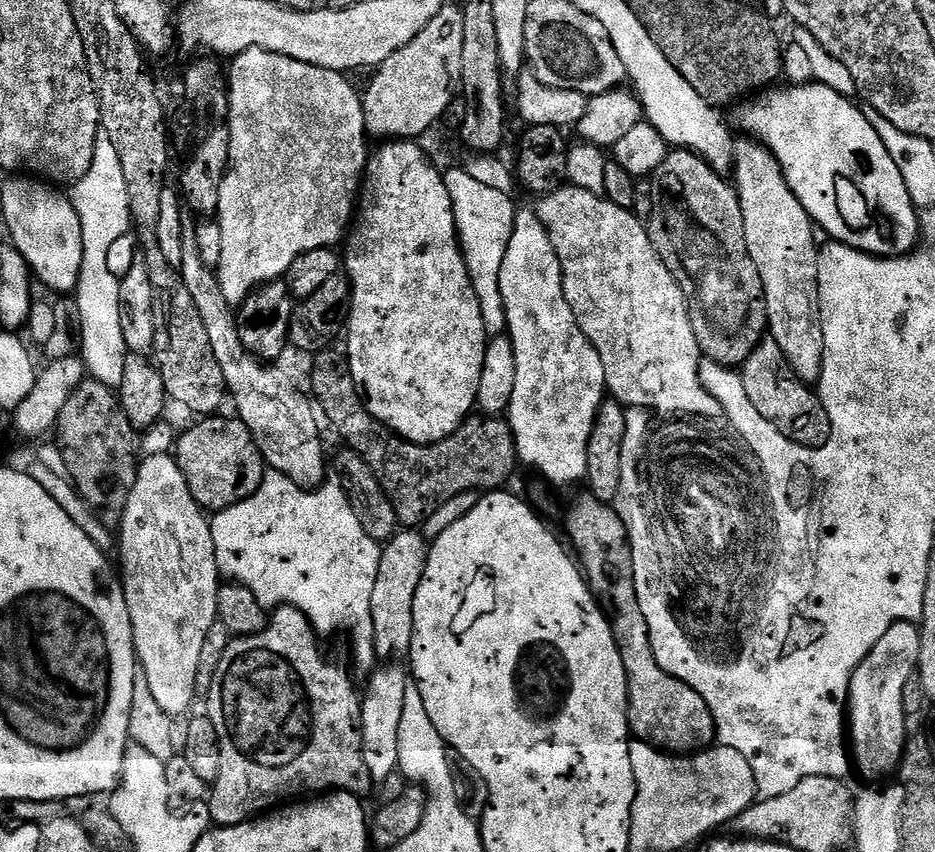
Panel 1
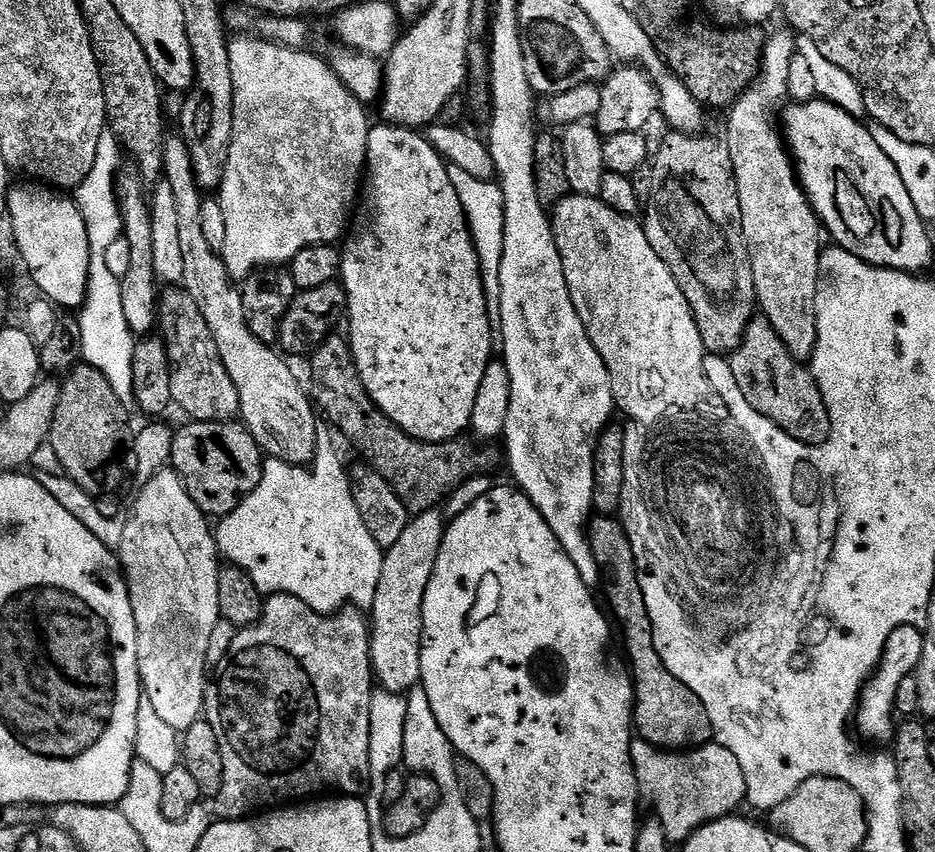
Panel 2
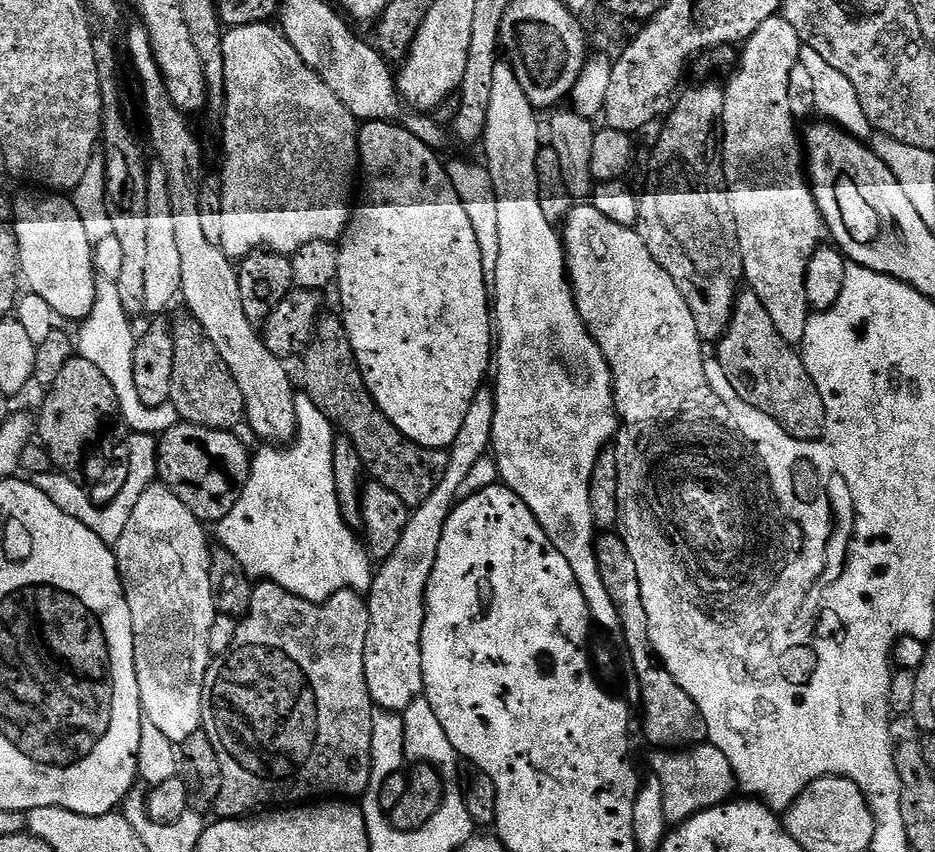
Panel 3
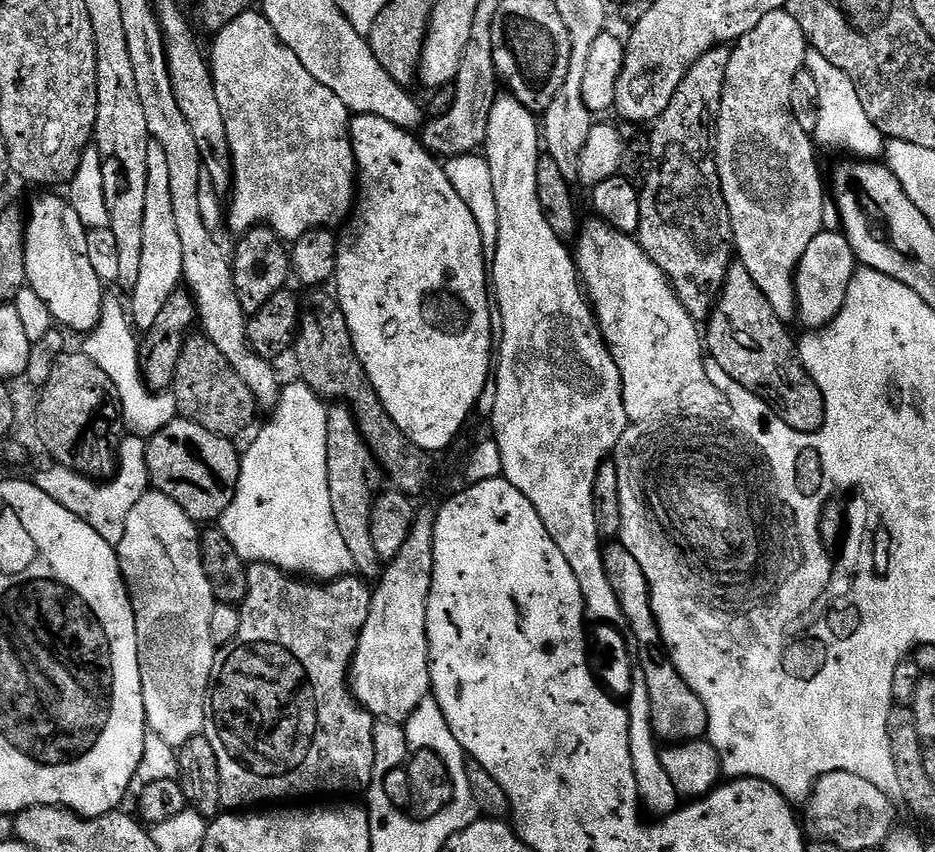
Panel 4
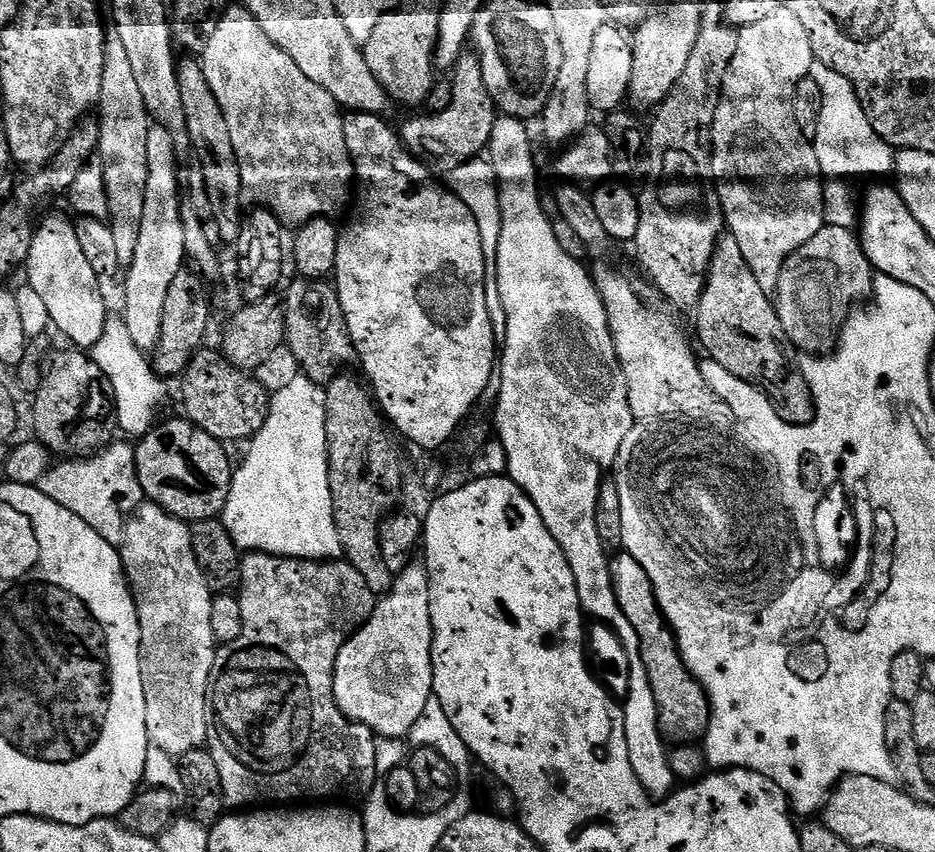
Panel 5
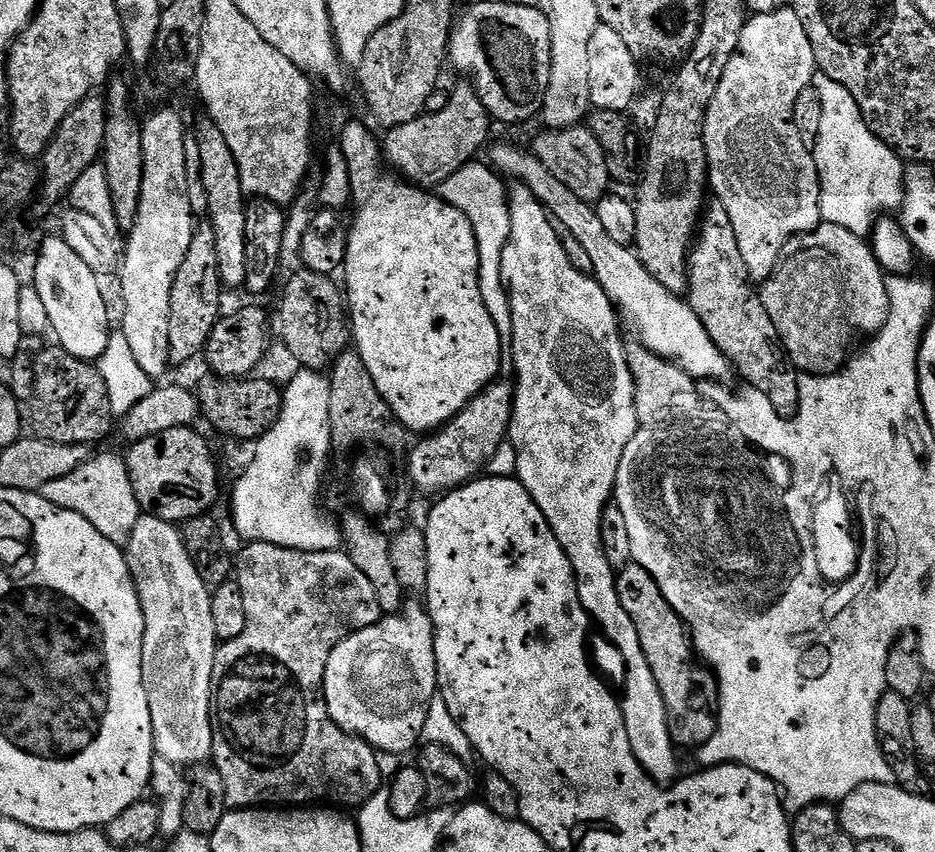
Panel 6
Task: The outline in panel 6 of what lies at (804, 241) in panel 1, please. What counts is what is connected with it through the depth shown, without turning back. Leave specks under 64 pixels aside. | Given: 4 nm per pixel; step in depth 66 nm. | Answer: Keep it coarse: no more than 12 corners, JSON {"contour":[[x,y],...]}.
{"contour":[[795,7],[755,13],[704,118],[753,281],[822,223]]}

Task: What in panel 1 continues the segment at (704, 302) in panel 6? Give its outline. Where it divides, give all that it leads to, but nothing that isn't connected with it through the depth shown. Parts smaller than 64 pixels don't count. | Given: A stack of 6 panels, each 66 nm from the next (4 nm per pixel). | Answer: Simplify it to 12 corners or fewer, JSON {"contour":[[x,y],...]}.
{"contour":[[778,342],[739,373],[754,410],[807,448],[832,437],[824,404]]}

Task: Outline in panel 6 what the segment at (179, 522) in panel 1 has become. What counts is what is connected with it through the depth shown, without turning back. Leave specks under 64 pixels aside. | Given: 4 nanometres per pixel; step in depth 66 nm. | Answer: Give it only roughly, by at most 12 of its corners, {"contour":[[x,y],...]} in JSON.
{"contour":[[180,529],[126,545],[156,756],[212,755],[212,593]]}

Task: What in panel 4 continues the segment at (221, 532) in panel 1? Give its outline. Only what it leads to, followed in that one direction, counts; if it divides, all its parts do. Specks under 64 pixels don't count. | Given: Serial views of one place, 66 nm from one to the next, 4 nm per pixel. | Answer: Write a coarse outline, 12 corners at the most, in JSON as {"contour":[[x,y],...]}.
{"contour":[[285,383],[218,527],[248,564],[339,580],[328,408]]}

